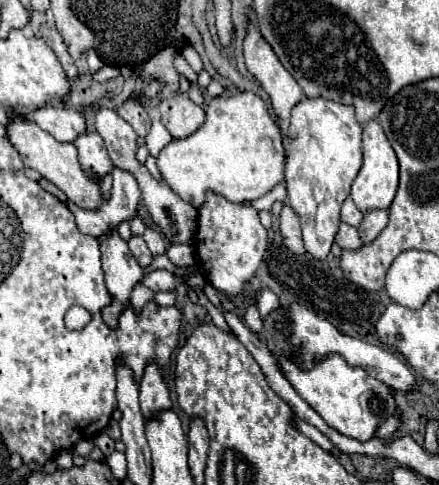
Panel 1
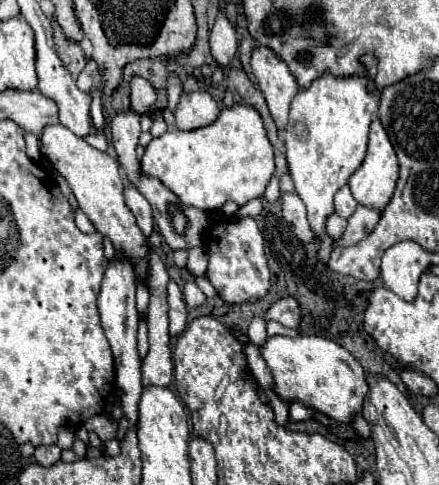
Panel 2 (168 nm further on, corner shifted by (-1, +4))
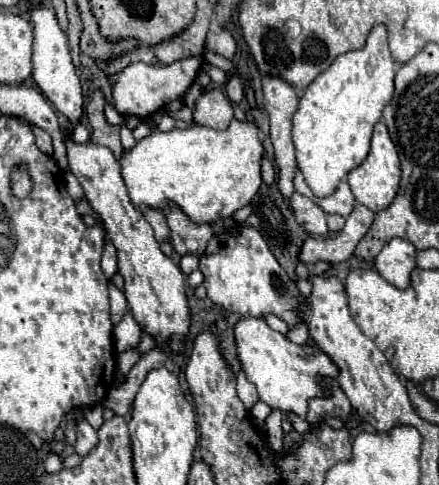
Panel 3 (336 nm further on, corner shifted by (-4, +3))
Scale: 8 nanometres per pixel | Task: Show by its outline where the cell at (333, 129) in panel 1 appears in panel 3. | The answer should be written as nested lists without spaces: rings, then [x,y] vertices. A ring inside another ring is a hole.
[[[374,26],[366,46],[354,52],[346,52],[338,56],[328,70],[318,74],[310,86],[306,88],[304,96],[300,98],[298,110],[292,120],[292,140],[296,148],[296,162],[300,172],[306,178],[306,184],[318,198],[332,196],[338,188],[340,178],[348,176],[350,170],[360,166],[364,158],[368,156],[370,150],[370,138],[372,138],[372,128],[380,120],[384,106],[392,98],[392,88],[394,88],[394,74],[396,74],[396,62],[392,60],[388,52],[388,40],[386,40],[386,28],[384,26]]]

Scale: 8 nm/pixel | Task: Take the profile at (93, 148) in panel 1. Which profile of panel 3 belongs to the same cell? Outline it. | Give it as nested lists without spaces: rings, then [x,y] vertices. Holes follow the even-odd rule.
[[[30,4],[30,22],[34,30],[34,56],[32,56],[32,78],[42,90],[42,94],[54,104],[54,108],[64,114],[72,126],[76,126],[82,118],[84,112],[84,94],[82,94],[82,84],[78,80],[78,74],[74,70],[68,46],[66,46],[66,34],[58,26],[56,14],[40,4]]]

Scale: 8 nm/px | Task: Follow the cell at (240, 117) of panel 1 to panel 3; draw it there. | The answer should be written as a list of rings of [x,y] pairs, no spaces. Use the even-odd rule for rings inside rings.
[[[232,120],[226,132],[198,124],[184,130],[174,128],[170,132],[154,130],[130,152],[124,152],[120,166],[134,206],[162,210],[168,204],[176,204],[192,222],[210,224],[232,216],[252,202],[262,186],[262,158],[264,146],[260,142],[258,126],[248,120]]]

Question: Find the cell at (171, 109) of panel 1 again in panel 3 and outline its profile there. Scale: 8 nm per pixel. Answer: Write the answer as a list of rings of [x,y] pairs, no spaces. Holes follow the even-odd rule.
[[[206,90],[196,100],[196,106],[192,110],[192,120],[200,126],[208,126],[214,130],[228,128],[230,120],[234,118],[232,104],[220,90]]]

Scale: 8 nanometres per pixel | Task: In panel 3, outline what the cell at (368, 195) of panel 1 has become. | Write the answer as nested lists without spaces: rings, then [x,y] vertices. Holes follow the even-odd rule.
[[[380,120],[380,122],[374,126],[372,148],[370,148],[370,152],[368,152],[368,158],[348,174],[348,184],[350,184],[350,188],[352,188],[354,198],[356,198],[360,204],[364,204],[366,208],[370,208],[372,212],[380,212],[380,210],[384,210],[386,206],[390,206],[390,202],[394,200],[394,196],[396,196],[396,192],[398,192],[400,179],[401,168],[396,146],[392,144],[392,140],[390,140],[390,136],[388,136],[386,124]]]

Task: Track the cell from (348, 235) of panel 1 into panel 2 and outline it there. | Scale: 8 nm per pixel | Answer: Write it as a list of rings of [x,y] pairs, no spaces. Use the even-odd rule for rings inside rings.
[[[335,213],[329,215],[327,221],[325,221],[325,233],[327,233],[329,237],[333,237],[333,239],[339,239],[339,237],[343,235],[345,227],[347,227],[347,221],[341,219],[341,217],[335,215]]]

